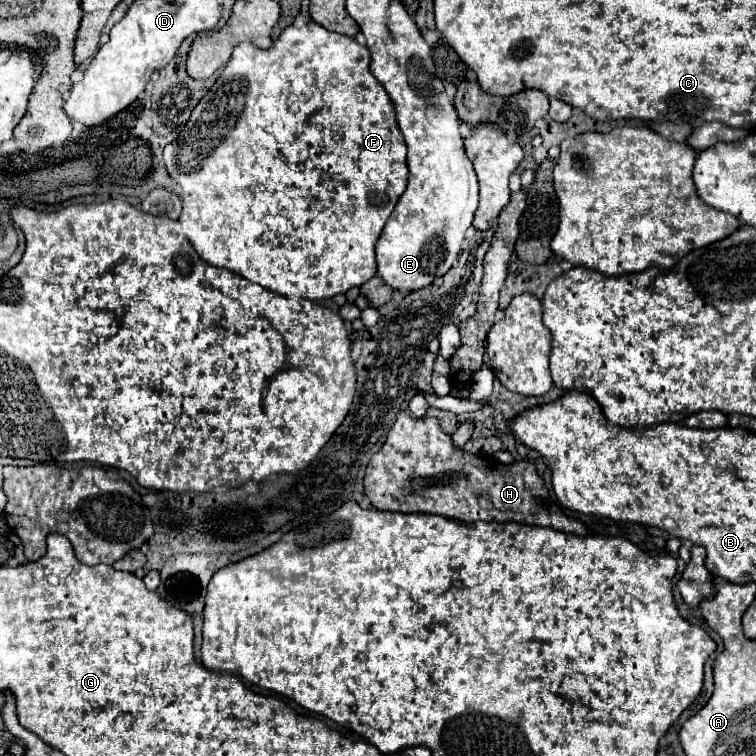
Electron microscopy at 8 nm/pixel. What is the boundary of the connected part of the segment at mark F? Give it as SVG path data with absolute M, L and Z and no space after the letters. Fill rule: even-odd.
M309 22L303 28L287 26L269 50L261 50L253 44L235 46L225 70L221 72L209 94L205 94L203 100L195 106L189 122L179 132L179 138L173 144L165 146L163 156L167 172L183 190L183 212L177 222L181 222L183 236L189 238L197 254L211 266L227 268L241 274L251 284L259 284L283 296L299 296L307 300L333 298L335 294L347 292L353 286L365 284L377 274L377 236L383 232L383 226L389 220L397 200L405 192L409 175L407 148L395 120L393 102L379 80L375 80L375 76L369 72L369 50L361 46L355 38L329 32L315 22Z

